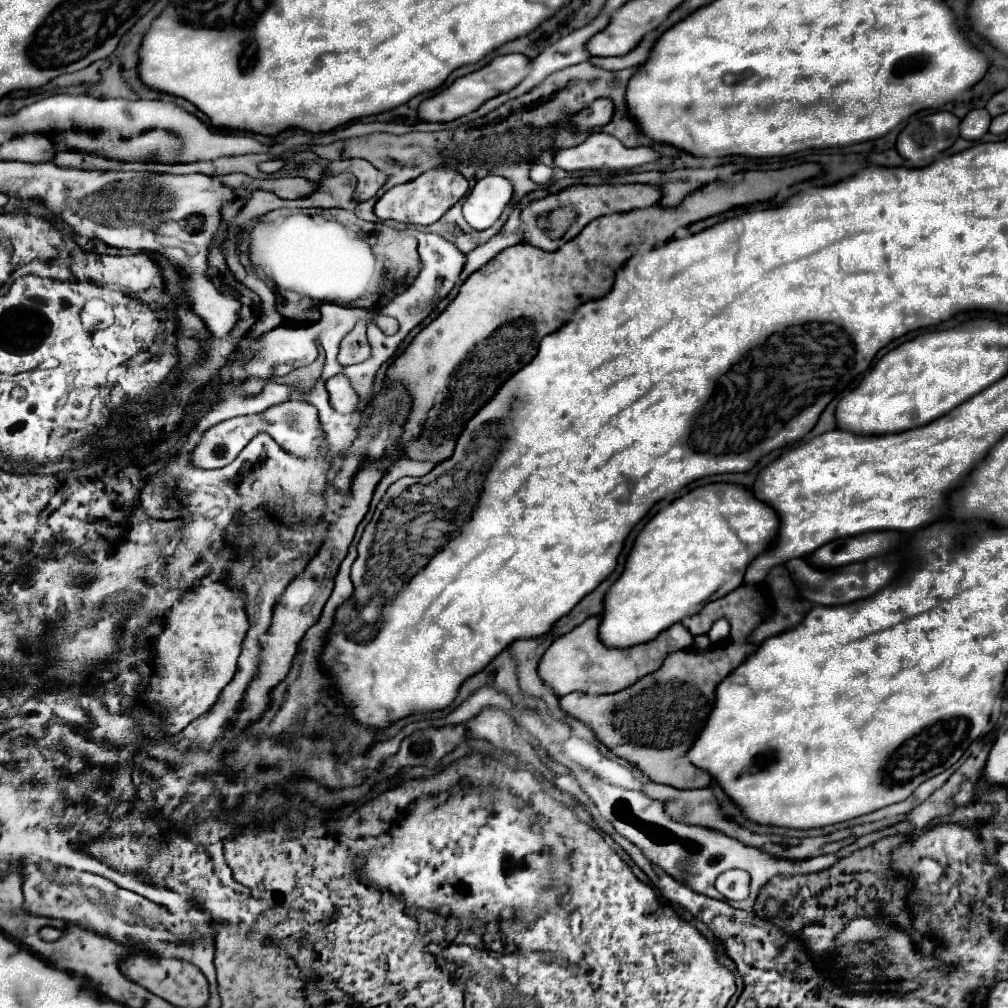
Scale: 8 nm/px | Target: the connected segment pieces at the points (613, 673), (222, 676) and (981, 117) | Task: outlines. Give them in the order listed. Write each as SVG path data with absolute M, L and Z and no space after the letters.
M600 615L588 617L584 623L574 627L572 633L566 633L560 639L554 639L548 651L544 653L538 671L540 671L540 677L554 689L556 695L562 697L572 691L618 693L634 685L644 675L658 671L668 653L678 649L690 649L694 645L694 635L682 623L674 623L672 627L668 627L648 643L626 647L626 649L612 649L612 647L606 647L598 637L600 619L602 619Z
M220 573L212 577L212 583L204 583L202 587L184 593L180 603L168 611L168 629L164 629L162 635L156 639L156 675L152 677L144 697L168 713L166 733L178 733L192 719L206 713L214 705L222 687L234 677L236 661L240 655L240 643L248 631L248 619L244 613L242 595L218 583L218 577Z
M972 109L960 123L960 137L970 141L980 141L982 135L988 131L992 117L986 109Z

